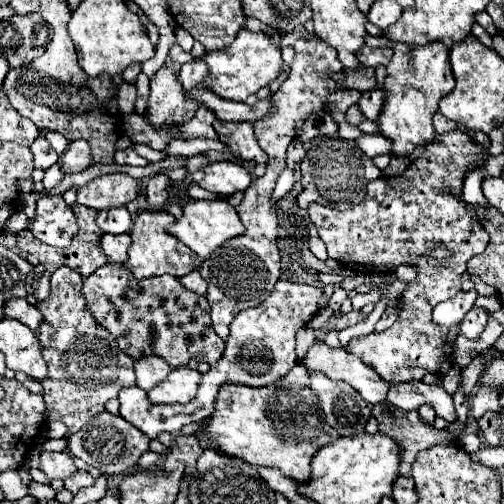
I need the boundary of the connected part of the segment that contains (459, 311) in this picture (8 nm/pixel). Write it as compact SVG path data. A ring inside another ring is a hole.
M459 291L453 299L447 299L443 303L439 303L433 309L433 321L439 325L457 325L463 321L463 317L467 315L467 311L473 307L477 299L477 291Z

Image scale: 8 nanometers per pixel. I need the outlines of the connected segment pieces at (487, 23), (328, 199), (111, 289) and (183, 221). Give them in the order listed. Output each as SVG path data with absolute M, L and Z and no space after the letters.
M479 11L479 13L475 13L475 21L493 37L493 35L497 35L497 29L495 29L495 25L493 25L493 21L491 21L491 17L485 13L485 11Z
M319 135L311 141L305 141L303 149L305 149L305 159L301 163L301 173L303 173L301 183L305 189L297 197L297 205L301 209L307 209L311 203L323 203L323 205L359 203L365 197L367 183L383 175L383 171L373 165L371 157L367 157L355 145L355 141Z
M105 263L85 277L83 295L87 299L87 309L95 315L99 325L103 325L133 359L159 355L171 367L185 367L189 361L215 365L215 361L223 355L225 343L211 329L211 309L207 299L197 293L187 293L175 277L159 275L139 281L121 265Z
M191 199L181 209L183 209L181 219L177 219L167 231L175 235L179 241L183 241L187 247L191 247L199 255L199 259L205 259L207 253L211 253L211 249L217 249L225 241L241 235L245 229L237 211L225 199L213 199L213 201Z

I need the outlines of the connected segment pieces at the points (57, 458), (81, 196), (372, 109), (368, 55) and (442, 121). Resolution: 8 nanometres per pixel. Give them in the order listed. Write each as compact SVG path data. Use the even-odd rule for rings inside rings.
M43 451L41 453L41 465L39 465L49 479L65 479L65 477L71 477L77 467L73 463L73 459L67 455L67 453L51 453L51 451Z
M127 173L101 175L77 189L77 203L91 209L107 209L107 205L125 205L137 197L137 181Z
M381 89L365 91L359 97L359 109L365 115L365 119L373 119L375 121L375 117L379 117L379 109L383 107L383 99L385 99L385 93Z
M363 45L359 51L355 51L355 57L365 67L377 67L377 65L387 65L393 57L393 51L391 49L371 49Z
M435 113L435 117L433 117L433 127L435 127L437 133L447 133L447 131L455 131L455 129L457 129L457 125L455 125L451 119L443 117L441 113Z

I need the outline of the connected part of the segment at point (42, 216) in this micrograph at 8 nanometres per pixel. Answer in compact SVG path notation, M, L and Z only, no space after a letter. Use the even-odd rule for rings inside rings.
M43 195L31 221L33 235L45 245L67 247L77 235L77 221L61 195Z

